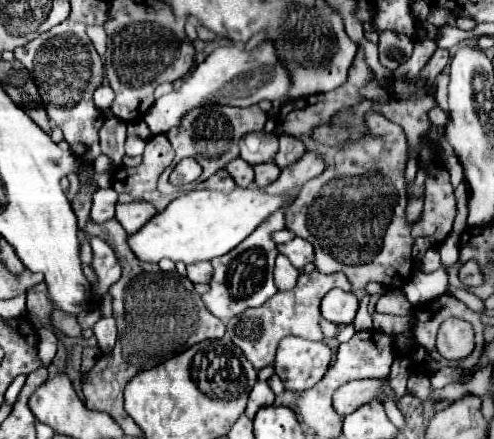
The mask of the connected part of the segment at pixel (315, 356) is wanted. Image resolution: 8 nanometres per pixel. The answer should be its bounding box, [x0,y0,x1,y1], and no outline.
[274,336,332,392]

